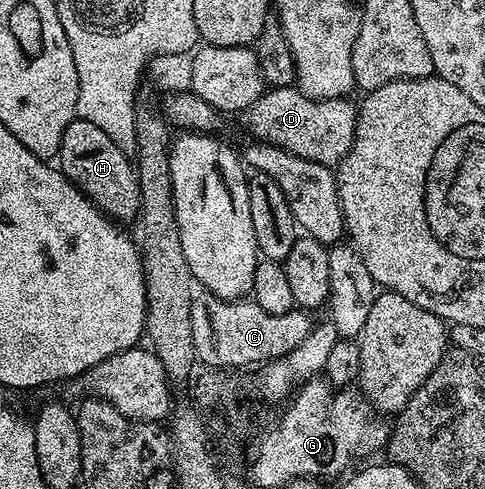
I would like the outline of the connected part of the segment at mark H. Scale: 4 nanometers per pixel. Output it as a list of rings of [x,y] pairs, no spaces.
[[[75,117],[64,132],[56,158],[68,181],[73,182],[107,218],[119,224],[133,223],[137,219],[142,208],[138,171],[131,155],[124,153],[112,136],[96,128],[96,124],[88,124],[88,120]]]

